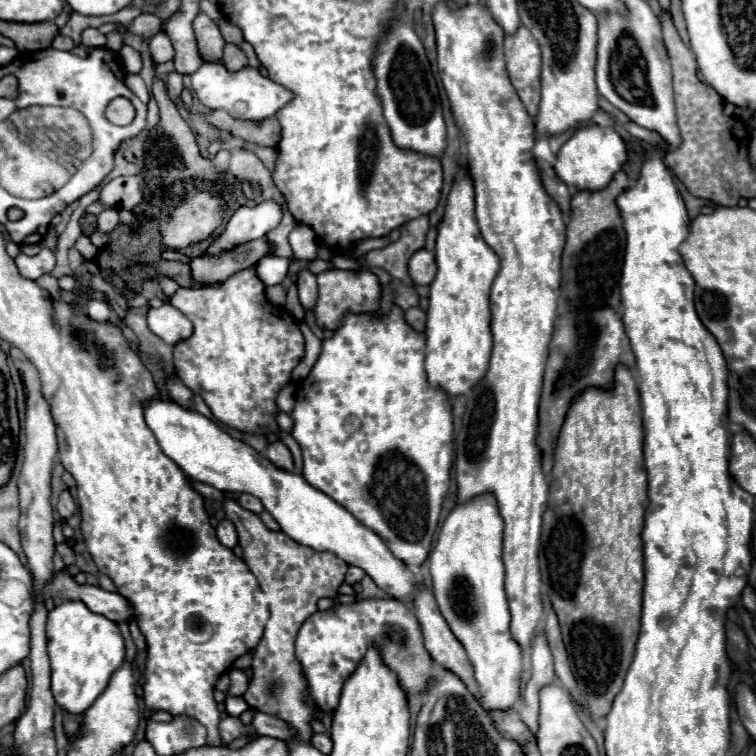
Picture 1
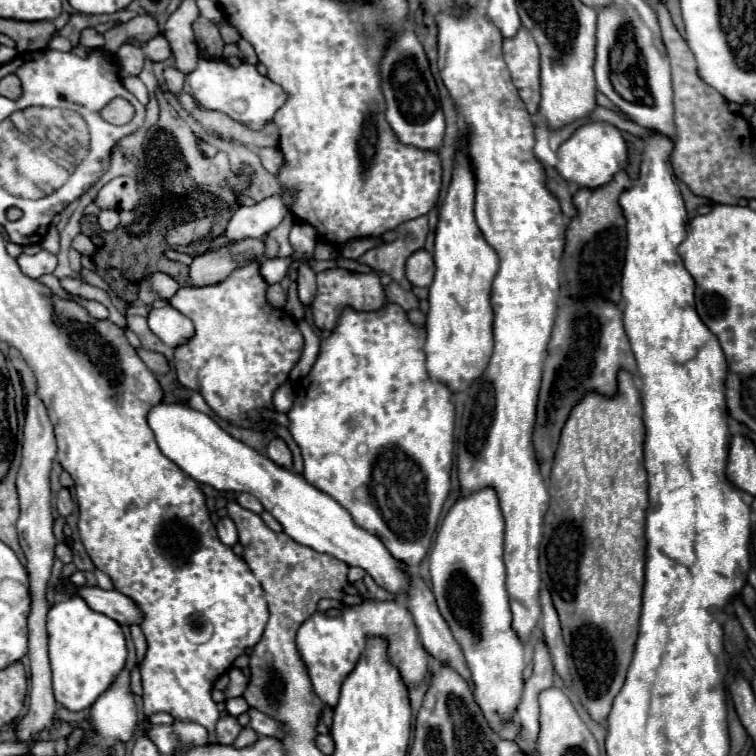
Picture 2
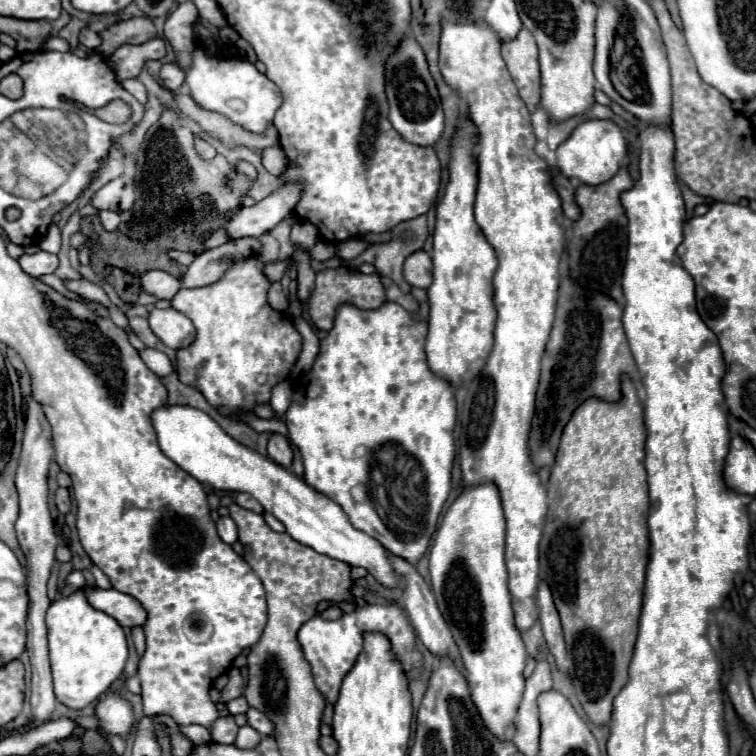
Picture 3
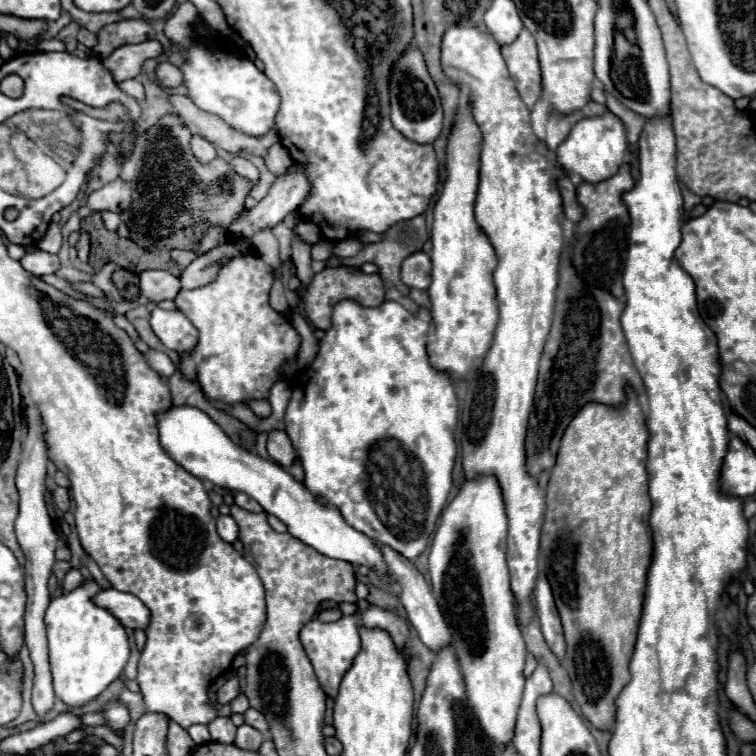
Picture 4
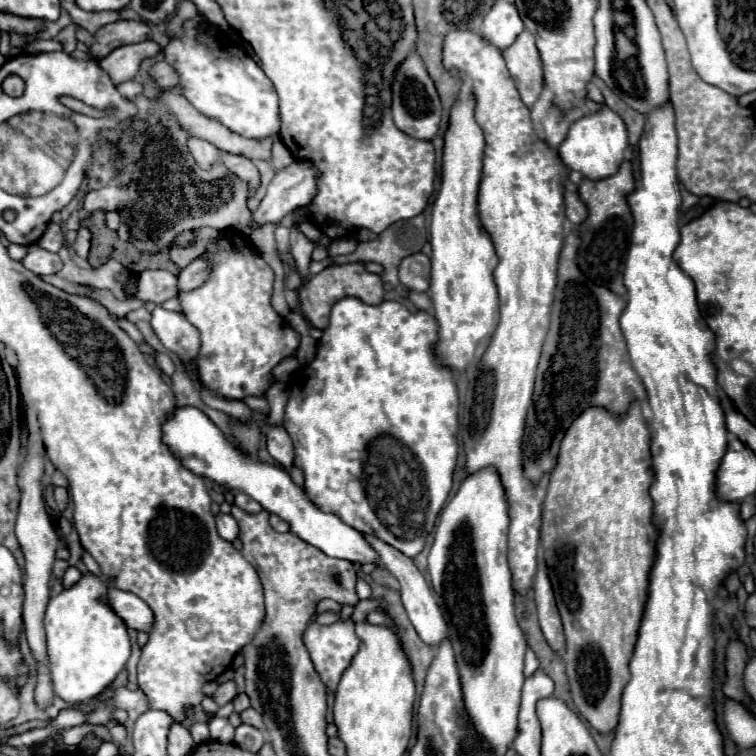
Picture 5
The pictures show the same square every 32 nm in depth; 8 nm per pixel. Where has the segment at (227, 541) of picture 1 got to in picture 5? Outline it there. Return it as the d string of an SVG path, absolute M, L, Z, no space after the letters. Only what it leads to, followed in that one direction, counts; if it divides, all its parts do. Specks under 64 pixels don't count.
M218 514L216 516L216 526L218 526L218 534L224 540L234 542L238 538L238 524L230 514Z

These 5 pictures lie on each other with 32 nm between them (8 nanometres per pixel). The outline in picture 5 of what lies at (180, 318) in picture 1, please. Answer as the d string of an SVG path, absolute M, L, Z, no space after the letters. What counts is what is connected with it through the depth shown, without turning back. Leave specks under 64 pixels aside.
M156 306L150 324L168 350L176 352L182 362L192 362L200 346L200 334L182 312L170 312Z

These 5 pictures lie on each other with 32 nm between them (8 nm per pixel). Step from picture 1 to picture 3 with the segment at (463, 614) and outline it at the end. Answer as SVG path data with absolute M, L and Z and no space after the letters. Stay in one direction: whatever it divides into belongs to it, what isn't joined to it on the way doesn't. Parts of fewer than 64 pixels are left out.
M488 482L482 486L462 490L462 494L454 500L454 504L444 514L444 520L434 538L434 546L430 550L432 592L460 648L460 656L468 672L466 680L470 686L472 702L476 704L486 728L500 740L506 740L504 732L510 726L514 726L514 716L524 692L522 672L528 656L522 636L514 626L514 612L512 612L510 592L508 592L508 574L504 564L504 534L506 534L506 520L500 504L500 494L496 486Z

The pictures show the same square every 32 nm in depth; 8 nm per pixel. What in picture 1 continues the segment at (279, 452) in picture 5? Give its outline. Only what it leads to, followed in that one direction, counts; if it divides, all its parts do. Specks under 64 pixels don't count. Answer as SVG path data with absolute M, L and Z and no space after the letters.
M276 440L276 442L272 442L272 444L268 446L266 458L268 458L276 468L282 468L282 470L286 470L286 472L292 472L292 470L294 470L292 454L290 454L290 450L288 450L280 440Z

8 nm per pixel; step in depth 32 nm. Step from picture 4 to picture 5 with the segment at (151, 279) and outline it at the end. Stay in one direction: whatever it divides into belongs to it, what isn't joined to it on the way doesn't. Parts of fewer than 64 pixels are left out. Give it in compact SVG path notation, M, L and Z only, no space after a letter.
M146 270L138 278L138 294L140 300L150 300L162 304L178 294L176 276L166 270Z

